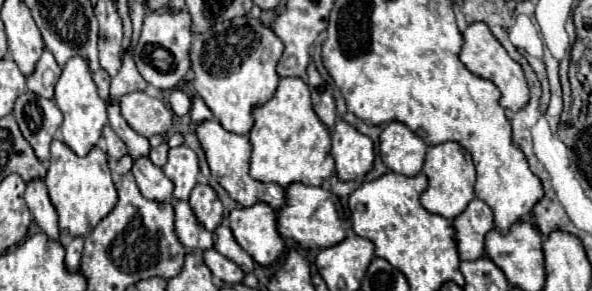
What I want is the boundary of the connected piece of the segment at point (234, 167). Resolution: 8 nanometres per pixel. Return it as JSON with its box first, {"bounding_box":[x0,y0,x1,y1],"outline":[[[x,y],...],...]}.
{"bounding_box":[197,120,285,210],"outline":[[[207,120],[197,126],[199,142],[207,154],[207,162],[211,168],[211,174],[217,178],[217,182],[229,192],[229,196],[239,206],[253,206],[257,202],[269,204],[273,210],[279,210],[285,204],[285,190],[279,186],[267,186],[259,184],[259,180],[253,180],[249,176],[249,158],[251,158],[251,142],[247,136],[239,136],[235,132],[225,130],[217,120]]]}

